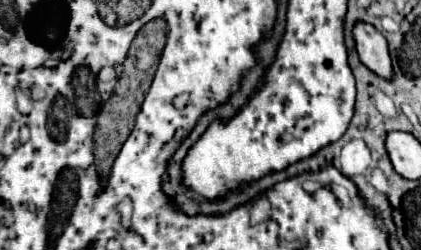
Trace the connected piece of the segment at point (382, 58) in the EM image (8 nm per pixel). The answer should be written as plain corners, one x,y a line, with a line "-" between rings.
357,24
353,28
353,36
361,62
377,76
391,80
393,64
391,64
391,54
385,36
379,30
375,30
371,24

